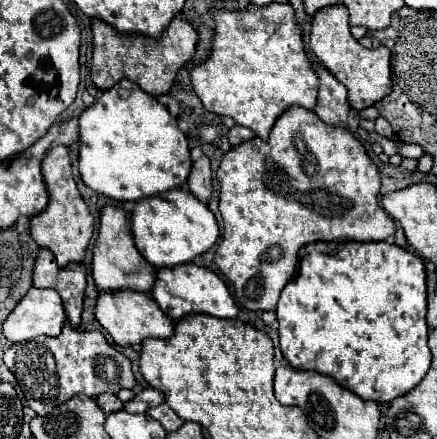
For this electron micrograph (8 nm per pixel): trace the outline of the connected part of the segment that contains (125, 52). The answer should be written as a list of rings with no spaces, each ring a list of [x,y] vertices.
[[[174,18],[160,40],[142,34],[120,34],[110,24],[92,20],[92,38],[92,82],[100,90],[108,90],[118,80],[128,78],[154,98],[170,92],[178,70],[184,68],[186,62],[194,56],[198,44],[196,30],[182,18]]]

